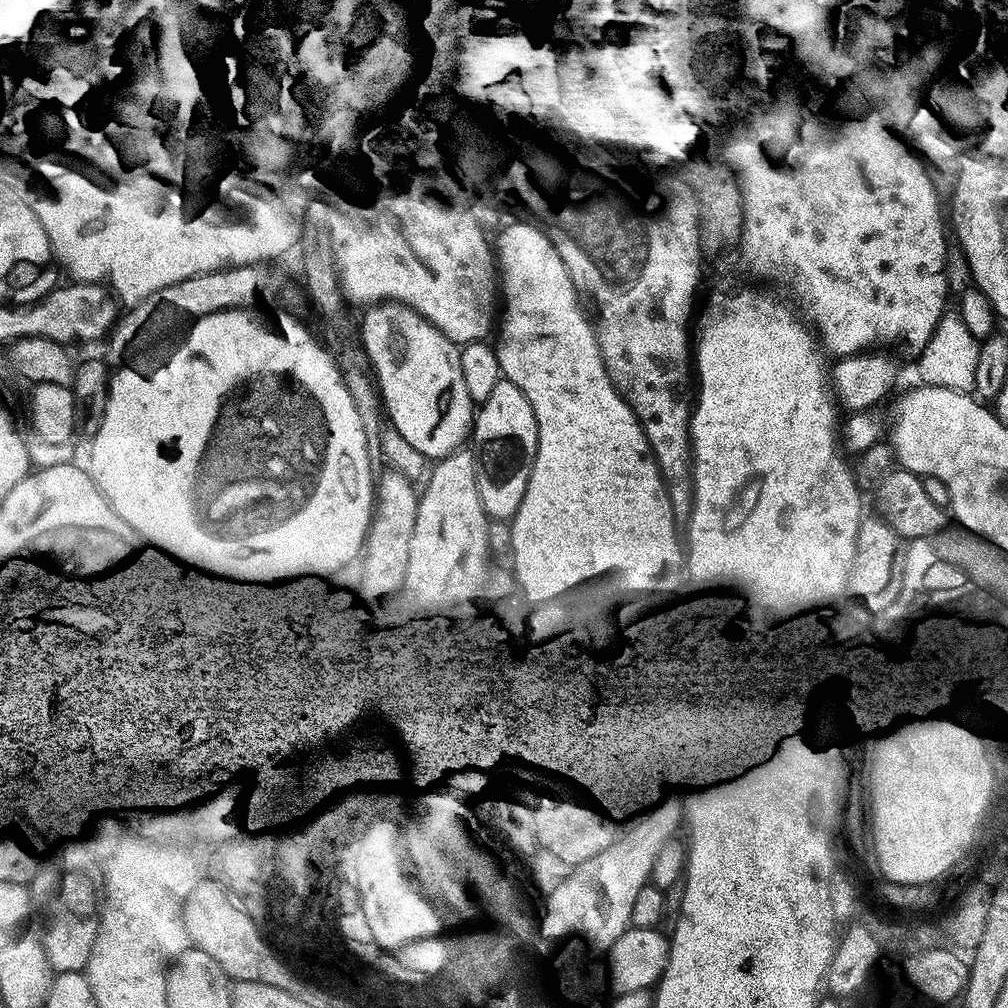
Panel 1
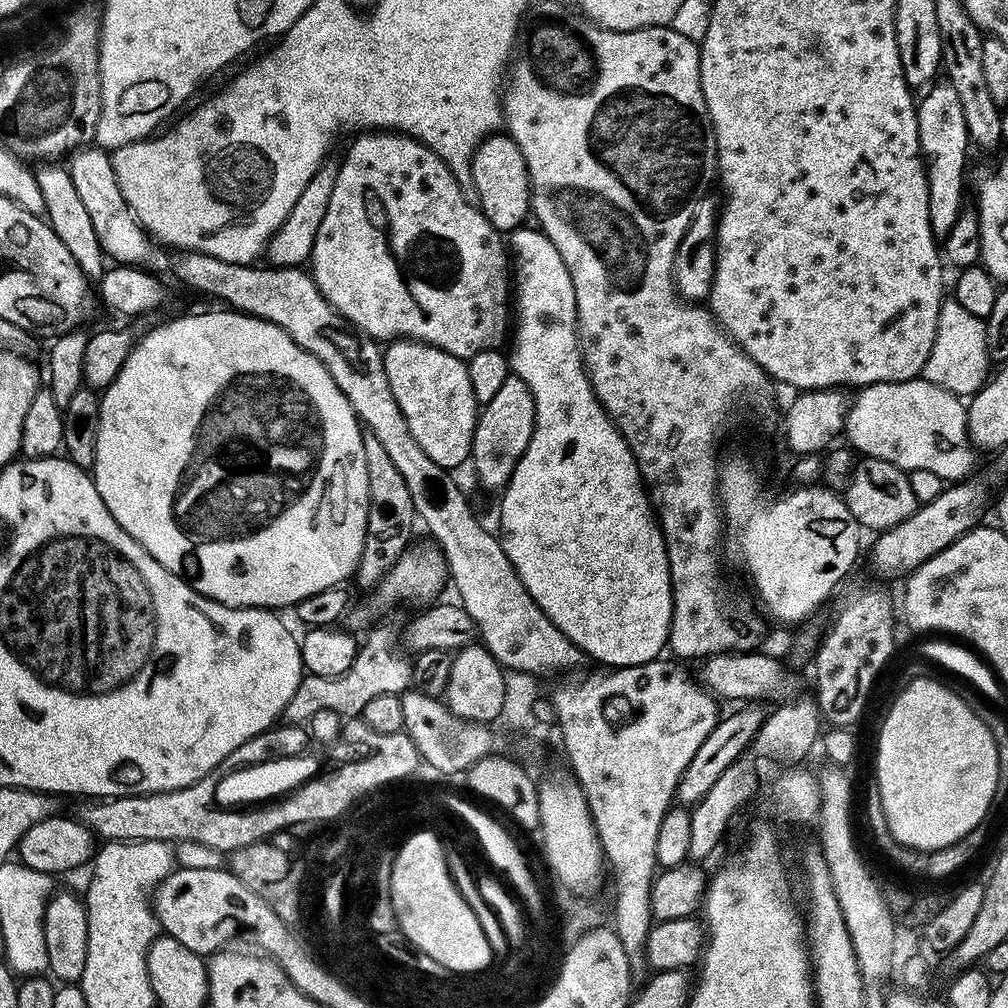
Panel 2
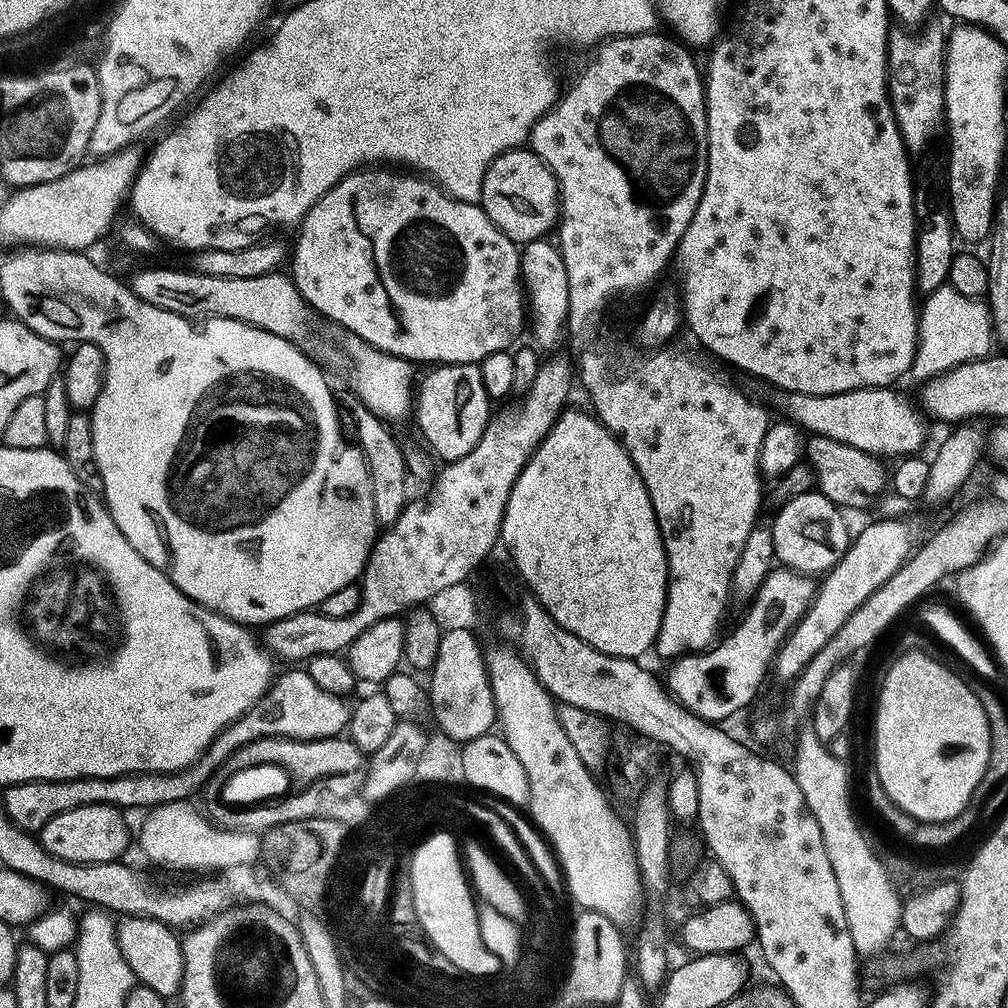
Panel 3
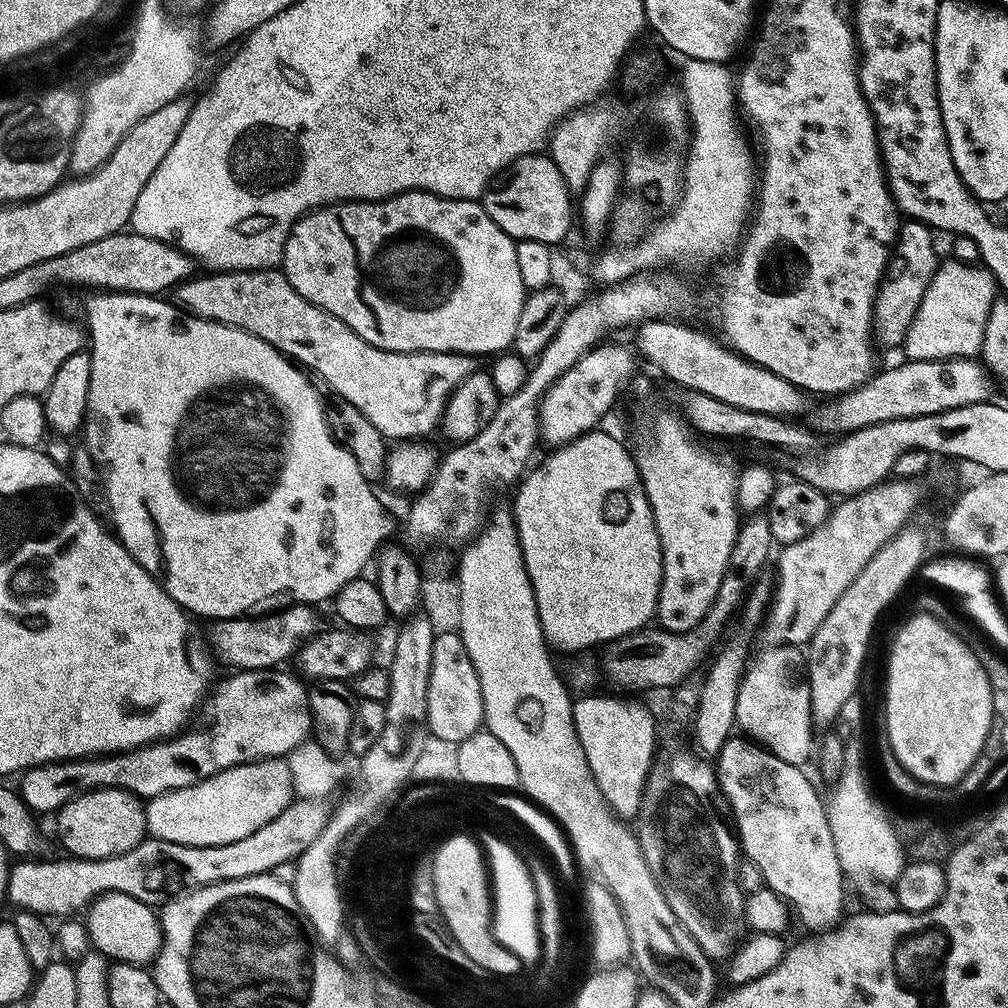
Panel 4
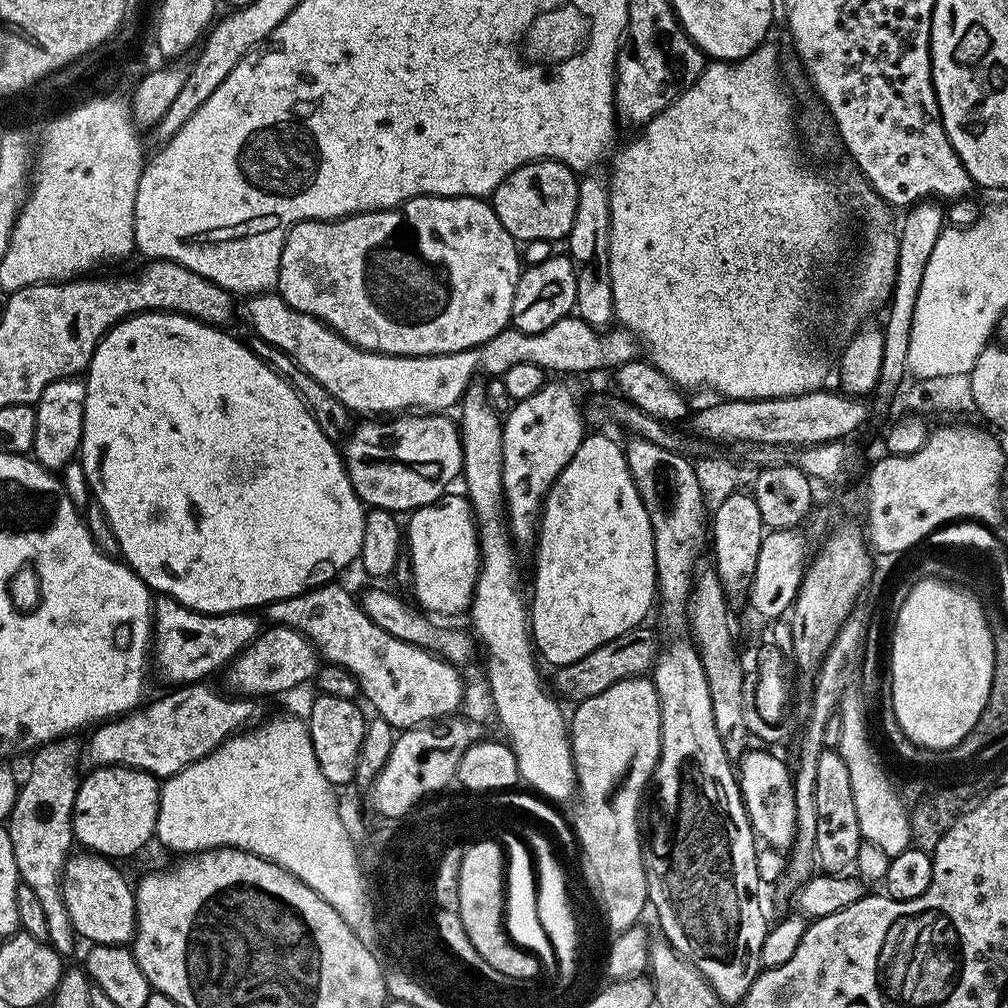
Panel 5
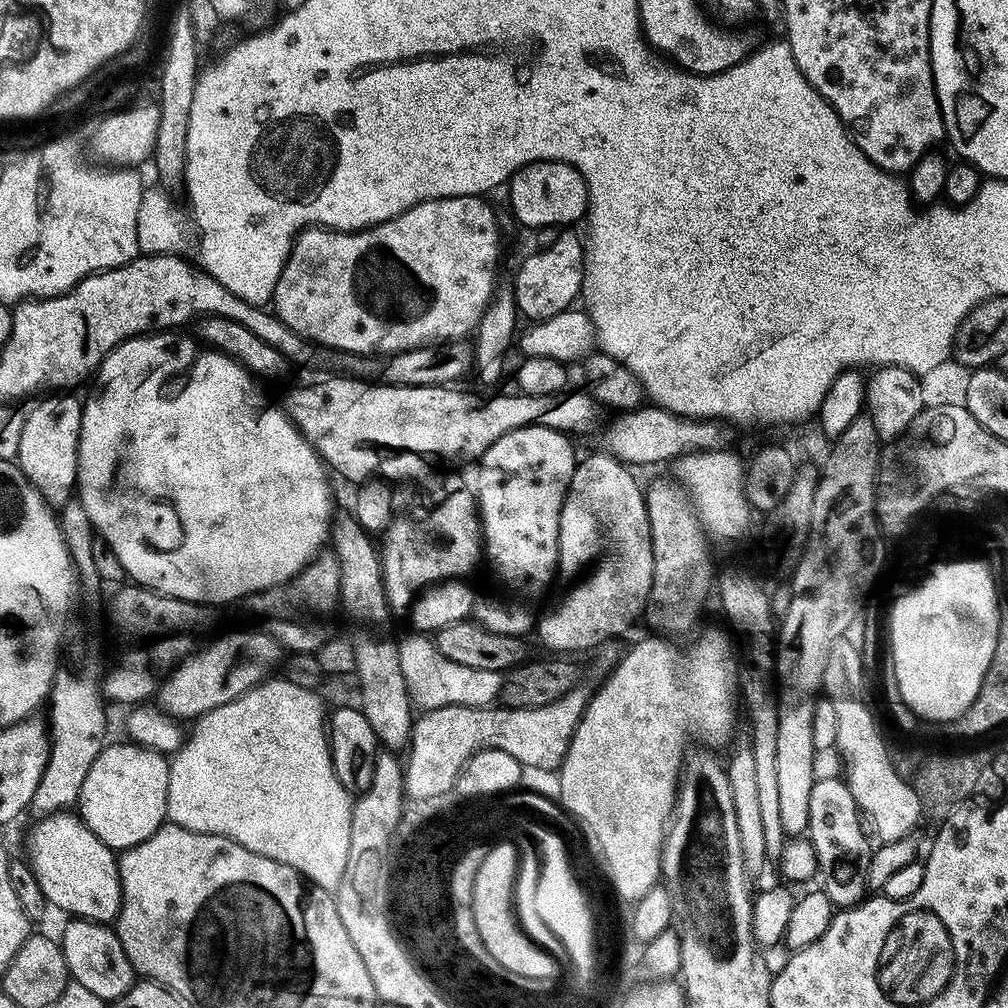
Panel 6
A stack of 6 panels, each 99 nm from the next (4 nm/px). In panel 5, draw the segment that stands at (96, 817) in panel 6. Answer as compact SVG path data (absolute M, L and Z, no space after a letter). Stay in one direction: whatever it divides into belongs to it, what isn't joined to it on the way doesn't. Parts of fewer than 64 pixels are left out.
M93 767L88 777L79 781L76 801L73 804L72 828L75 843L81 849L97 856L117 858L132 856L139 848L144 848L156 835L156 819L160 805L161 781L149 772L139 772L136 768Z

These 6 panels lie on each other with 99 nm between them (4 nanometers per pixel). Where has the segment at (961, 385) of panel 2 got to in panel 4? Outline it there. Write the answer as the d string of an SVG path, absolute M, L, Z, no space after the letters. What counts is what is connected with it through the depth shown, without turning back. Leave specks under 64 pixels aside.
M949 259L949 264L941 263L937 272L934 274L932 285L925 292L922 298L921 305L918 306L917 314L913 319L911 331L907 336L906 348L909 352L906 353L907 359L910 360L955 360L957 358L972 358L981 351L983 346L983 332L986 330L987 316L990 314L991 304L995 302L998 297L998 285L995 278L984 266L977 266L976 264L963 264L955 259Z

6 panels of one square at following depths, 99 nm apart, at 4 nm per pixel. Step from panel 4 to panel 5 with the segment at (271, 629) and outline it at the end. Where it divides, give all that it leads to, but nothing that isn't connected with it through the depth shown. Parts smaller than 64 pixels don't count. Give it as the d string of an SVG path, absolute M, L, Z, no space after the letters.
M157 595L154 600L154 656L164 667L164 676L172 686L187 686L203 681L211 672L225 669L247 644L251 644L262 631L262 624L255 620L251 611L243 612L196 612L179 604L172 596Z

